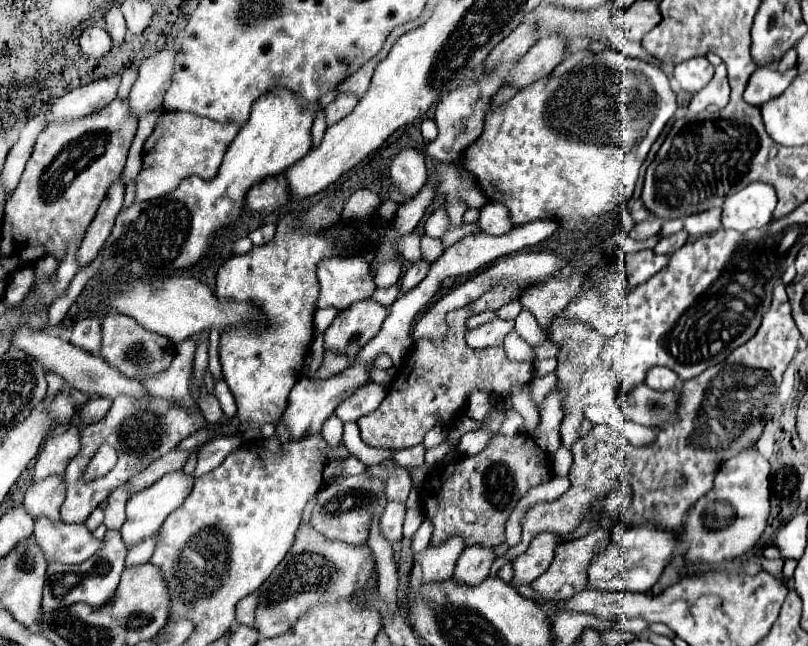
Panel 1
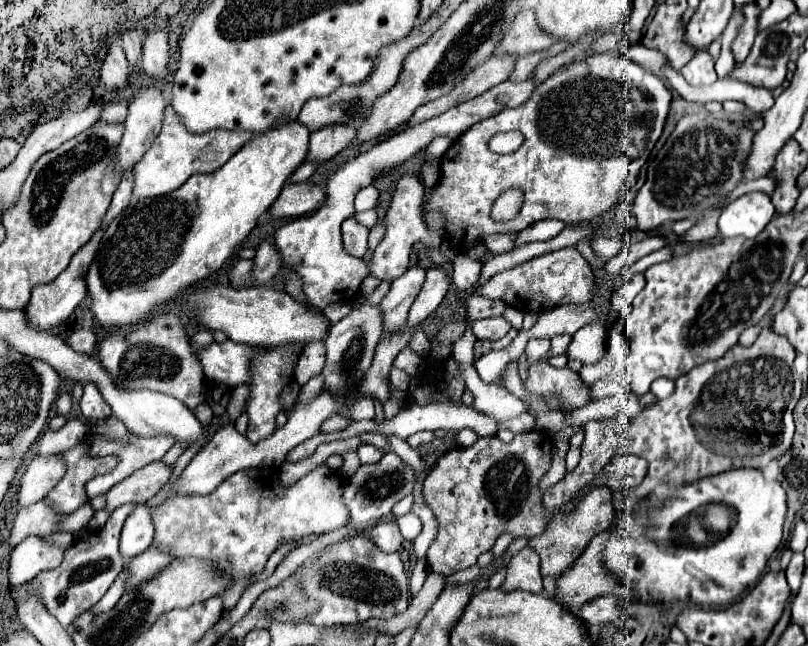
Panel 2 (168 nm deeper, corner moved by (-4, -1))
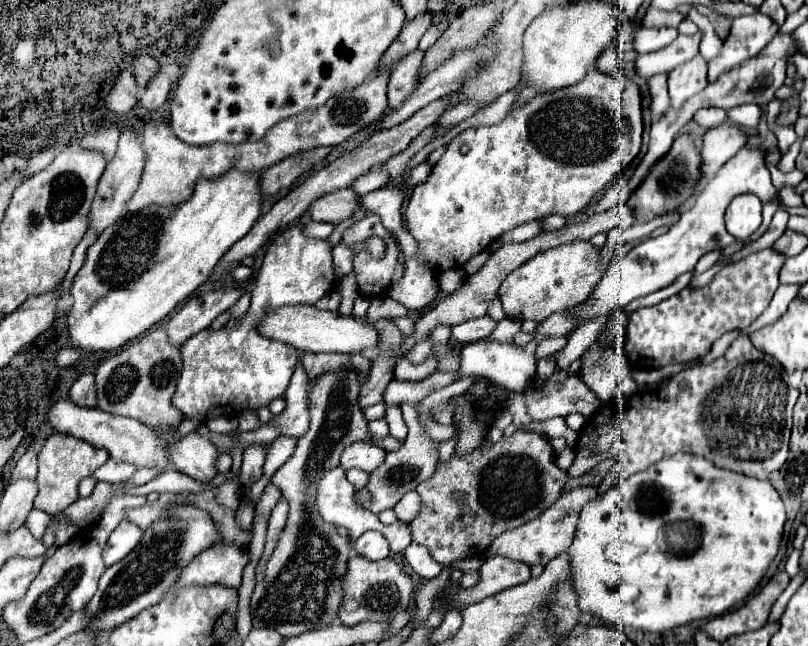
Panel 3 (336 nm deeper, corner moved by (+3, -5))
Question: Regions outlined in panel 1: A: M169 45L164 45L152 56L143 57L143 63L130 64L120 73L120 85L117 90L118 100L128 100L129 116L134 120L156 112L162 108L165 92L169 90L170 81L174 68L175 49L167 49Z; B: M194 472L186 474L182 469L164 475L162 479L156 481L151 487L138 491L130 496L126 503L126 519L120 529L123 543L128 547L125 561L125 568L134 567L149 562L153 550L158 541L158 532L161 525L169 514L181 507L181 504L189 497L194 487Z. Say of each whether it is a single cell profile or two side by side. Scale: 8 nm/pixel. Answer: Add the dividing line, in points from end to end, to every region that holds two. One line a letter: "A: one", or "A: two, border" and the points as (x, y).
A: two, border (138, 65), (136, 79), (130, 86), (128, 99)
B: two, border (157, 534), (132, 544), (128, 548)

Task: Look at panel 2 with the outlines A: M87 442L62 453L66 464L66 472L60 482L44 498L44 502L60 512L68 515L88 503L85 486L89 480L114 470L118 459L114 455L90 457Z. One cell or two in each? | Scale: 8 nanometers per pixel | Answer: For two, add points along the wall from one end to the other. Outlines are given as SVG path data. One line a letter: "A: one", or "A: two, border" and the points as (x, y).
A: one

